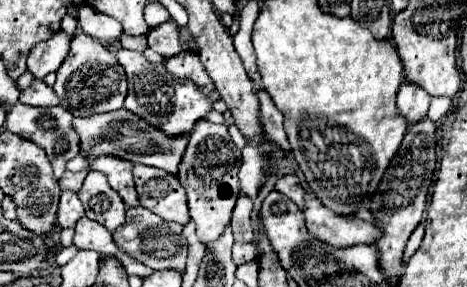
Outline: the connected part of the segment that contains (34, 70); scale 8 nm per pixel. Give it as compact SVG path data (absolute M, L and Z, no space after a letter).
M65 30L55 32L49 40L35 44L27 58L27 68L35 78L43 78L49 72L57 72L61 62L65 60L73 36Z

